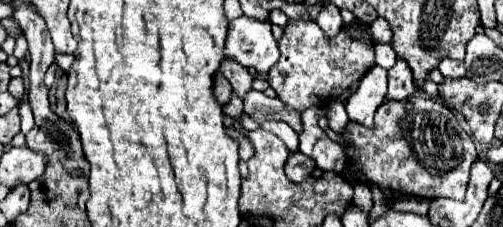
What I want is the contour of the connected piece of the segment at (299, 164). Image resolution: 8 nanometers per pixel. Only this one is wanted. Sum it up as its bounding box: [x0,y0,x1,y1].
[286,151,316,183]

